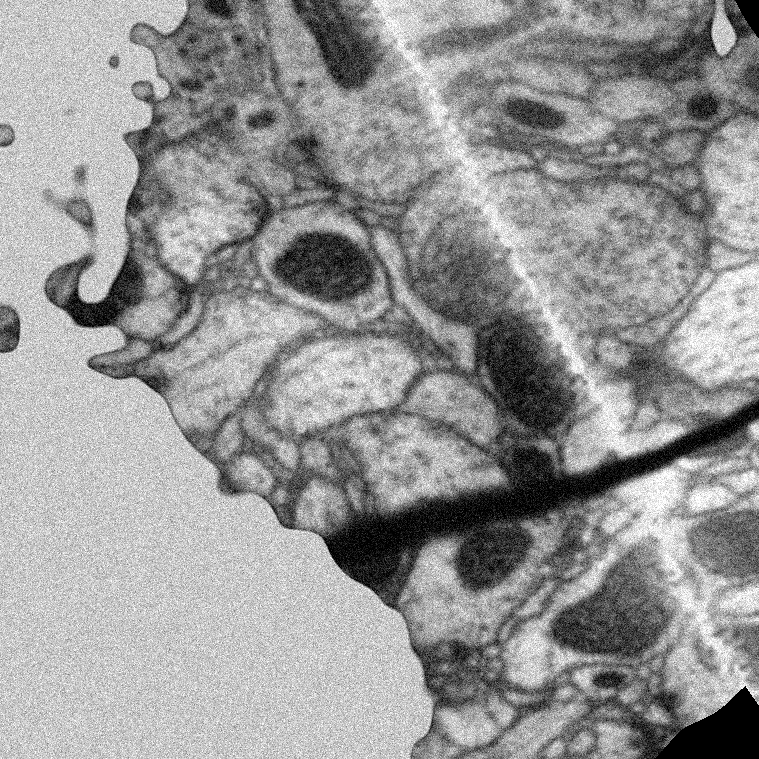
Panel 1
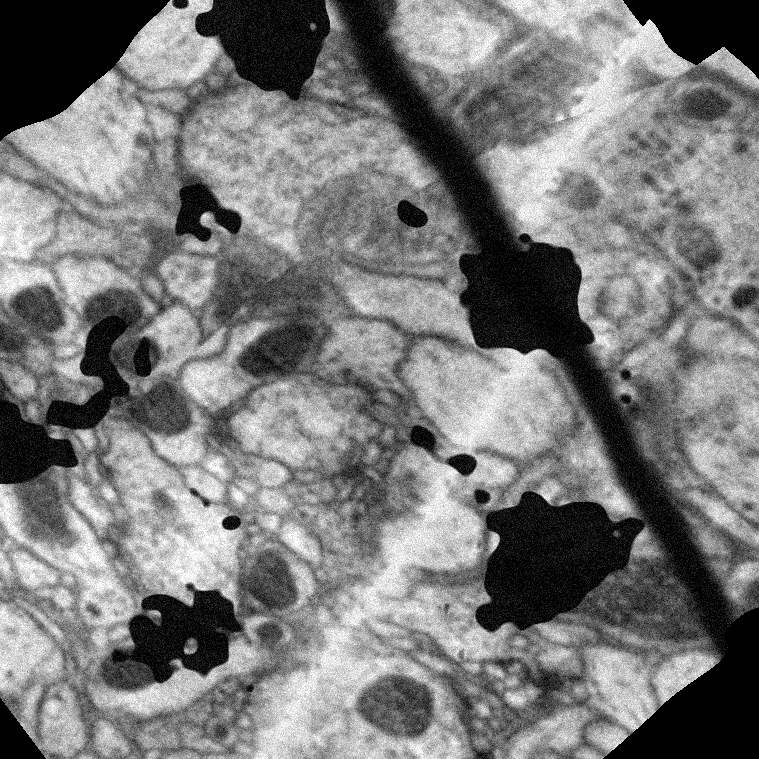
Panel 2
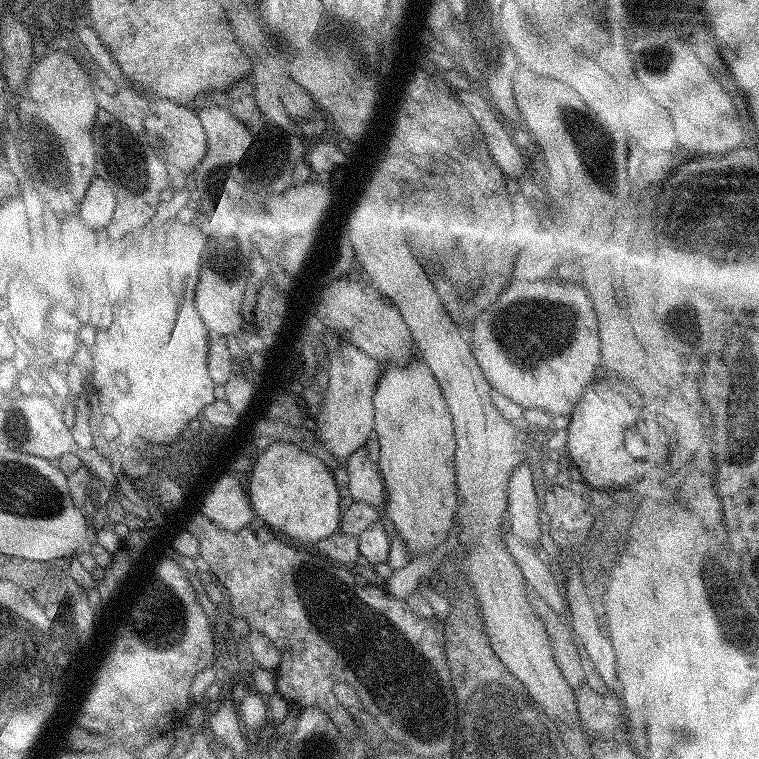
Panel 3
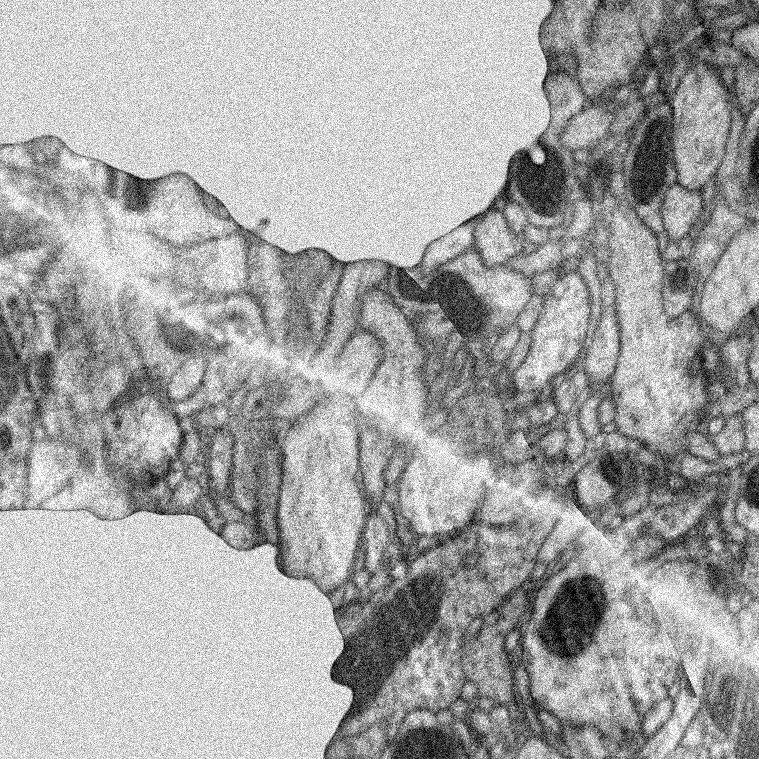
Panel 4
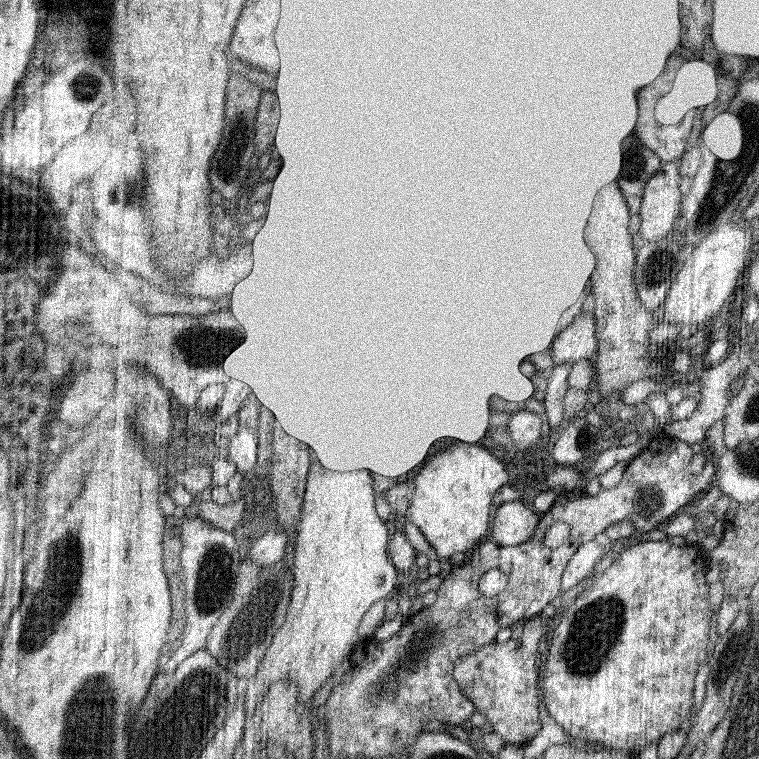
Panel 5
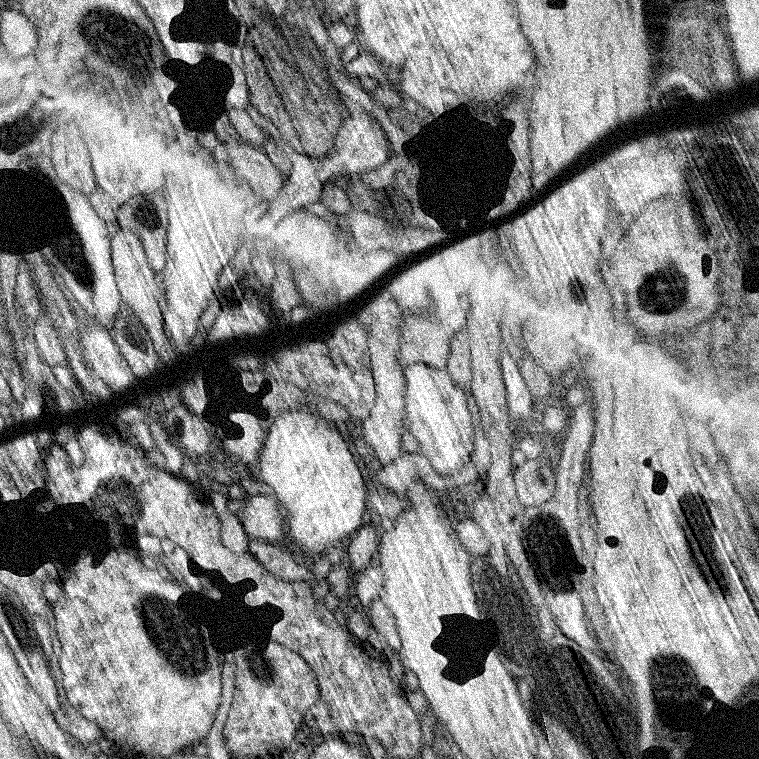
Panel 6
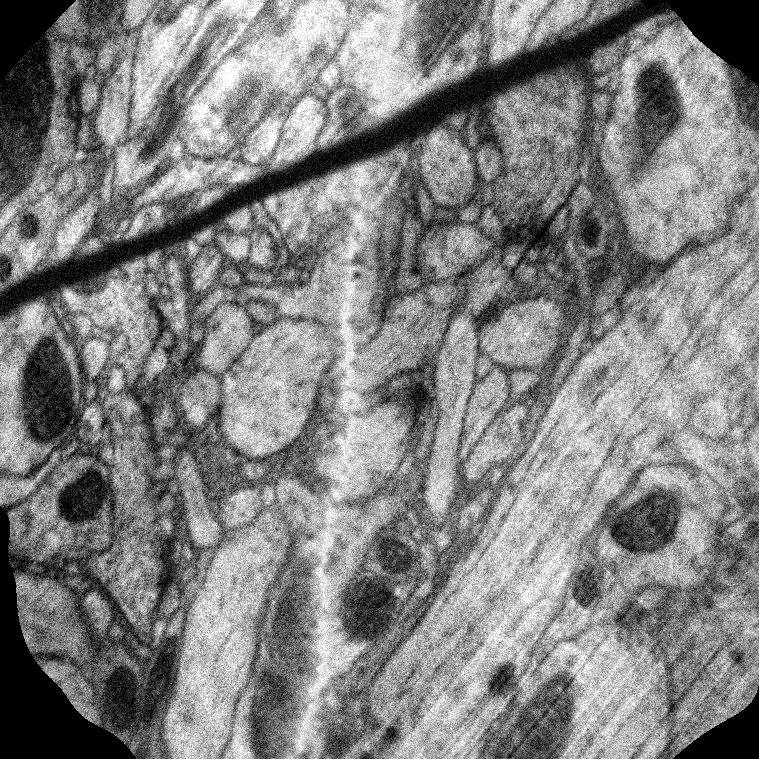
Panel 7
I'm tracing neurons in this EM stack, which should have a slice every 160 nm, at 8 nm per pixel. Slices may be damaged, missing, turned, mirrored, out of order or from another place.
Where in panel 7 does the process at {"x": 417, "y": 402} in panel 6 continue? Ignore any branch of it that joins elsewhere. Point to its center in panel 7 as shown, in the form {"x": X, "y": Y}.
{"x": 367, "y": 453}

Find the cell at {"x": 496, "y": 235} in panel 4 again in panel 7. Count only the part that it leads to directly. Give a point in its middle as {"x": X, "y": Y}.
{"x": 448, "y": 173}

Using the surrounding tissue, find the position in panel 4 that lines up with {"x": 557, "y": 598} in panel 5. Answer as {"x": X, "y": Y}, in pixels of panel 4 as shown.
{"x": 535, "y": 574}

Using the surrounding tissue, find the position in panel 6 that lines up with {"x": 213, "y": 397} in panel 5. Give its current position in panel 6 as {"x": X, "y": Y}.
{"x": 549, "y": 375}

